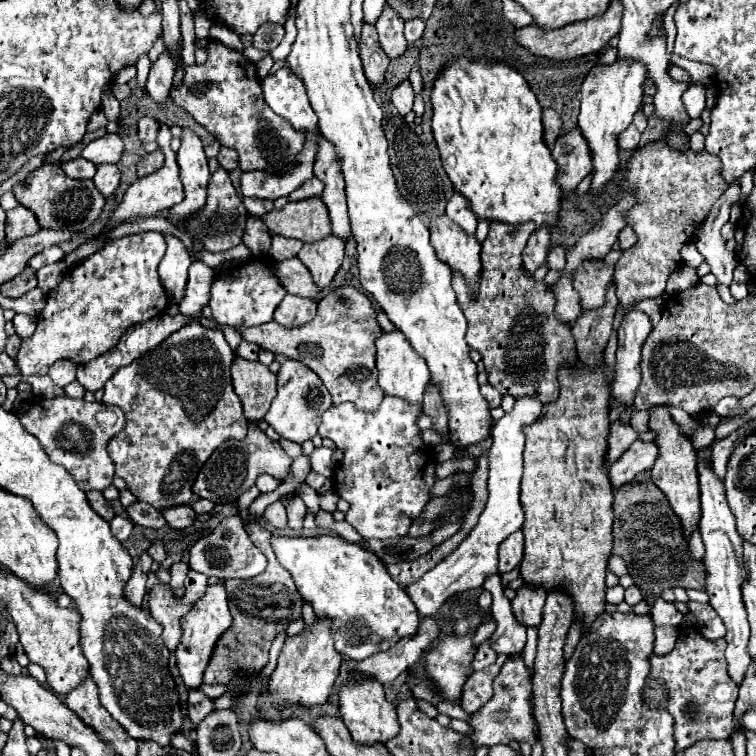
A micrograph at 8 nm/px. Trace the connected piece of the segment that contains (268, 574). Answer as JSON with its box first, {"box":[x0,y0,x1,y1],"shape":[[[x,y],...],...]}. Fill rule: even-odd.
{"box":[204,492,302,684],"shape":[[[270,492],[260,494],[250,504],[250,526],[248,534],[252,542],[262,550],[262,554],[268,558],[268,568],[250,580],[226,580],[226,592],[228,592],[228,604],[232,614],[232,626],[220,636],[216,642],[212,658],[218,658],[218,664],[208,664],[204,672],[204,684],[228,684],[232,678],[232,670],[244,668],[244,670],[262,670],[268,662],[268,650],[272,640],[280,630],[286,630],[292,620],[296,620],[302,612],[302,596],[296,592],[296,586],[292,582],[292,576],[288,570],[282,568],[282,564],[274,556],[274,548],[270,544],[270,530],[262,522],[264,508],[272,502],[278,502],[284,496],[284,492]],[[250,640],[250,642],[246,642]]]}

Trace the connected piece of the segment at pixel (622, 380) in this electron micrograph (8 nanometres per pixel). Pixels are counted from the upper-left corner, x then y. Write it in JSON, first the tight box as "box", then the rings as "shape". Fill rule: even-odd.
{"box":[612,310,652,424],"shape":[[[638,310],[628,312],[618,328],[612,398],[624,408],[618,418],[624,424],[630,424],[630,418],[636,412],[634,396],[640,386],[640,348],[648,338],[650,330],[652,330],[650,318]]]}

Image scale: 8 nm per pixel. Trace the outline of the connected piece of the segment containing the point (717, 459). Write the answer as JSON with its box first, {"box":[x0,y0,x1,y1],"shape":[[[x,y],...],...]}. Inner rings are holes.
{"box":[712,434,736,480],"shape":[[[730,434],[728,438],[714,444],[714,448],[712,448],[712,468],[714,468],[714,474],[718,474],[720,480],[724,480],[724,476],[726,476],[726,464],[728,464],[728,458],[730,458],[728,444],[732,444],[732,436],[736,436],[736,434]]]}

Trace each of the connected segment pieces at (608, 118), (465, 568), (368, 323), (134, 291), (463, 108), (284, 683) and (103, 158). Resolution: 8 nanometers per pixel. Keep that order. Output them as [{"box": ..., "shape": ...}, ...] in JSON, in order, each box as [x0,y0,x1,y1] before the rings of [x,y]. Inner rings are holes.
[{"box":[578,58,648,192],"shape":[[[616,58],[612,64],[598,64],[594,66],[582,82],[582,102],[580,102],[580,116],[578,126],[592,150],[592,164],[594,164],[594,178],[590,190],[600,192],[604,190],[606,182],[616,174],[620,160],[618,160],[618,146],[616,138],[622,130],[628,128],[634,114],[642,106],[644,98],[644,80],[648,78],[648,68],[634,58]]]},{"box":[406,396,542,616],"shape":[[[520,396],[514,402],[512,412],[504,414],[492,428],[492,448],[488,452],[488,504],[480,514],[478,524],[472,532],[460,542],[460,546],[448,554],[440,564],[436,564],[430,572],[426,572],[418,582],[406,586],[408,596],[416,604],[422,616],[434,616],[440,606],[454,594],[468,592],[472,588],[480,588],[484,584],[484,576],[488,572],[498,572],[498,546],[512,532],[522,528],[524,512],[520,506],[520,478],[522,478],[522,452],[524,452],[524,434],[522,426],[534,422],[542,412],[542,402],[534,396]]]},{"box":[240,286,384,412],"shape":[[[340,286],[318,302],[316,318],[300,328],[284,328],[274,320],[254,328],[240,330],[244,340],[258,344],[274,354],[286,354],[314,370],[332,396],[332,404],[352,402],[362,412],[374,412],[384,400],[378,386],[376,340],[382,334],[378,312],[372,302],[354,286]]]},{"box":[16,231,170,376],"shape":[[[147,231],[108,240],[102,250],[68,270],[60,288],[48,292],[46,306],[38,314],[36,332],[28,340],[22,340],[16,356],[22,376],[46,374],[62,358],[86,364],[112,350],[132,324],[164,314],[170,300],[156,270],[164,252],[164,235]]]},{"box":[432,60,562,228],"shape":[[[454,60],[454,64],[440,72],[440,78],[434,82],[432,108],[432,130],[442,156],[442,166],[454,190],[470,202],[470,210],[476,218],[502,222],[512,228],[526,222],[556,226],[562,204],[562,188],[556,180],[558,164],[544,144],[542,108],[528,82],[516,70],[490,60]]]},{"box":[270,618,344,706],"shape":[[[316,618],[312,624],[304,626],[300,634],[286,638],[278,666],[270,676],[270,690],[288,702],[300,702],[306,706],[322,704],[328,700],[334,688],[342,662],[344,656],[334,648],[334,630],[330,618]]]},{"box":[82,134,124,164],"shape":[[[106,134],[98,140],[92,140],[84,150],[82,156],[92,164],[118,164],[124,152],[124,140],[118,134]]]}]

